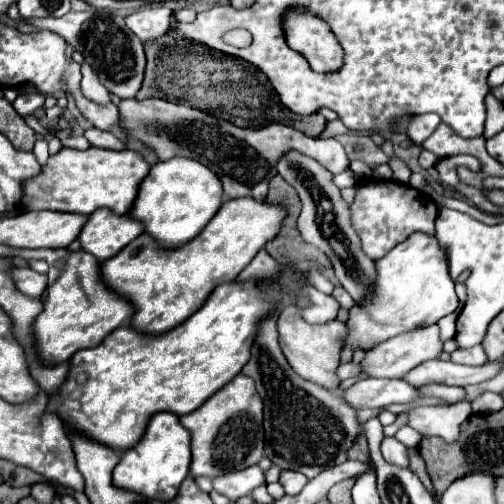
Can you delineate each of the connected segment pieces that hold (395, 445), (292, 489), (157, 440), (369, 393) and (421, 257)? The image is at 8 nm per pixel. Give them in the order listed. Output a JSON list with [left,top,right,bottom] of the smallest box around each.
[[382,437,408,467],[280,471,308,495],[112,413,190,501],[340,379,420,409],[342,233,458,351]]

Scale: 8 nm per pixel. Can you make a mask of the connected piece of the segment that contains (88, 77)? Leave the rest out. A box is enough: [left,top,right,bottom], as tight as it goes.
[82,63,110,105]

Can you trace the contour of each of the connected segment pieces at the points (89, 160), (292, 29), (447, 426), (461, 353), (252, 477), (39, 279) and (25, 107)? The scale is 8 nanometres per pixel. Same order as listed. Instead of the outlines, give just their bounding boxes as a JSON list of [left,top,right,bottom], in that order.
[[22,147,150,215],[284,11,342,71],[404,401,472,443],[450,345,488,365],[214,465,266,501],[12,267,48,297],[12,93,44,115]]

